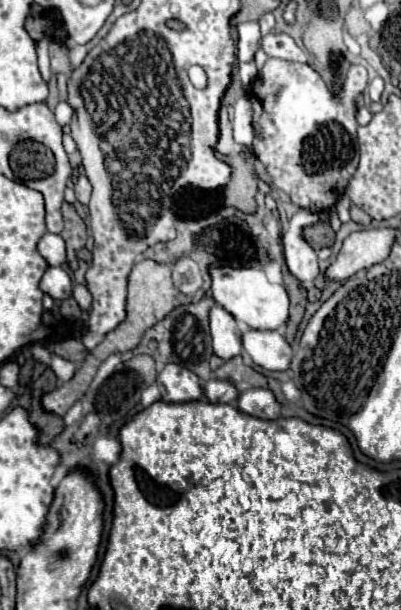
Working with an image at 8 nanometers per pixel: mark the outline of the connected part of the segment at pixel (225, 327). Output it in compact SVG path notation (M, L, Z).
M214 305L210 311L210 331L212 331L212 347L218 357L232 359L240 355L242 333L238 329L238 323L228 311L224 311L218 305Z

